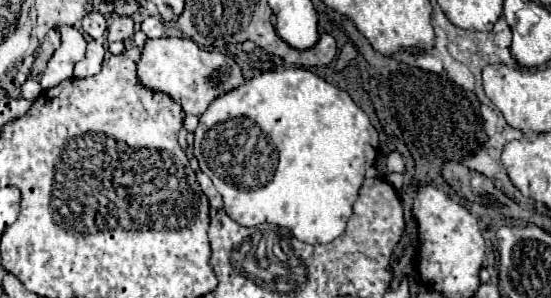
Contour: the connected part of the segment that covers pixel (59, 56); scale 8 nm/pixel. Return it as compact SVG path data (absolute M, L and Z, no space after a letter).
M59 27L61 33L61 47L55 51L53 59L49 61L45 73L41 75L39 83L43 89L51 89L59 85L63 79L73 77L73 65L85 57L85 37L75 27Z

